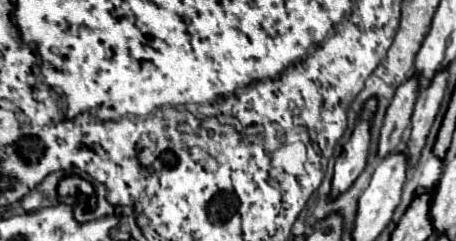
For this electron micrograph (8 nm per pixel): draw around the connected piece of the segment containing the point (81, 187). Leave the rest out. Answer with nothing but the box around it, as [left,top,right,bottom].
[57,174,95,208]

